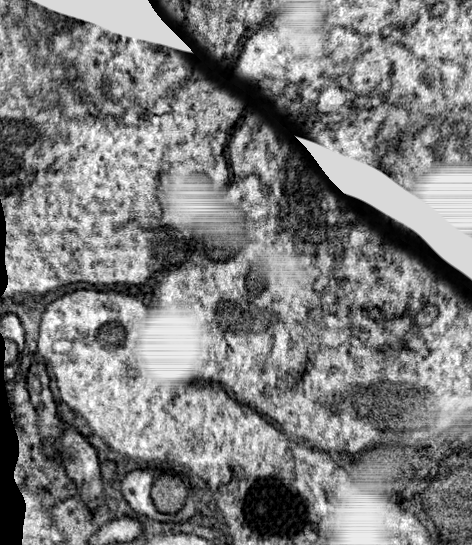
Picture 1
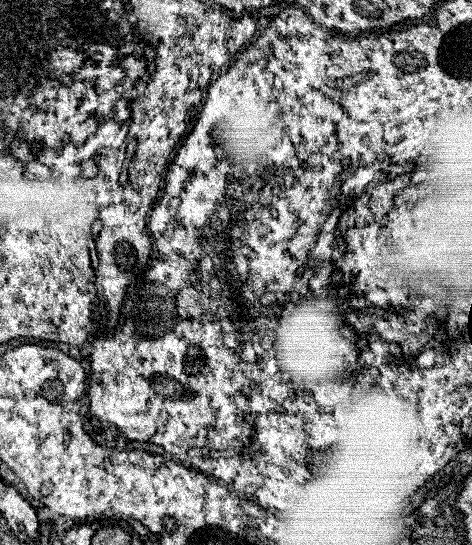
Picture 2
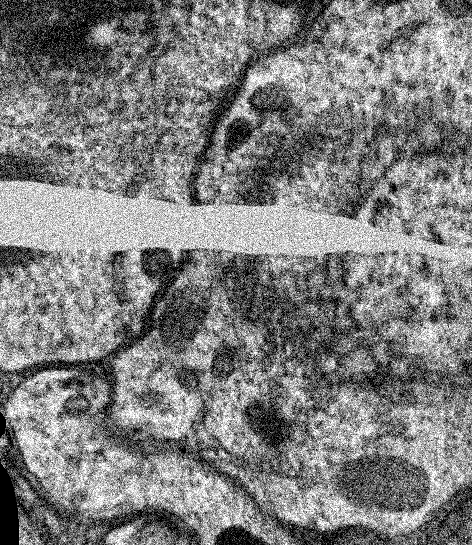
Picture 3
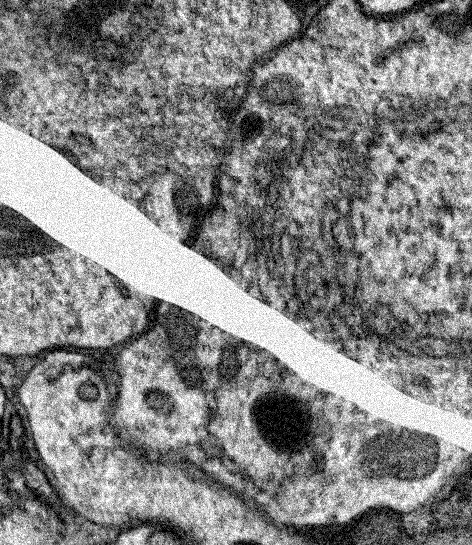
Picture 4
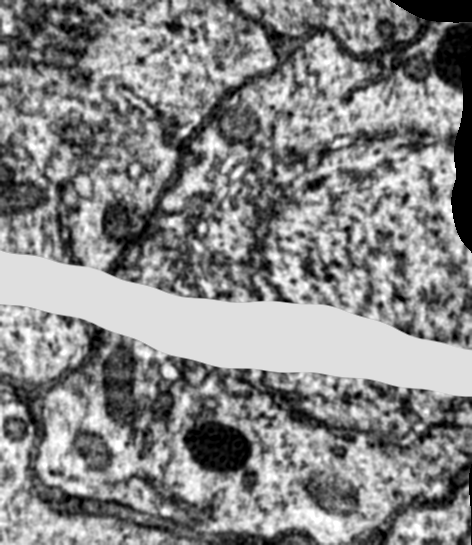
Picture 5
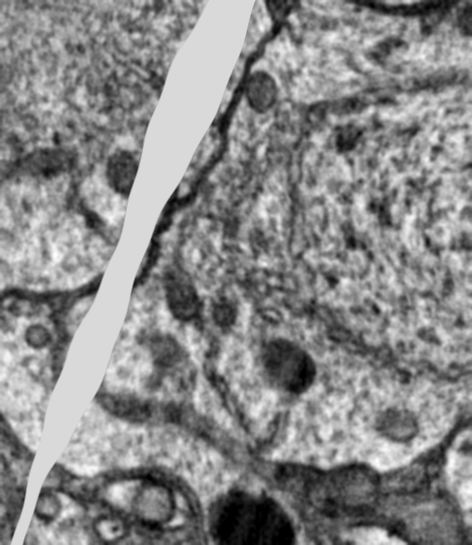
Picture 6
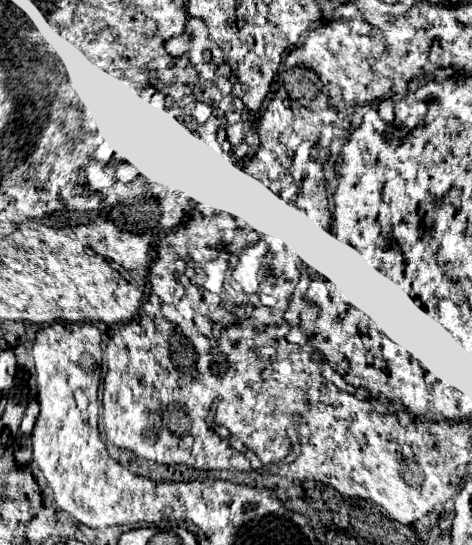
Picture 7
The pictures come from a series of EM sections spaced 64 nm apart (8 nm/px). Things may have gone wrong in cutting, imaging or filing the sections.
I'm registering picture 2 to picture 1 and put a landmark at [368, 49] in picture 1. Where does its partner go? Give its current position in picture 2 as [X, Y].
[310, 103]

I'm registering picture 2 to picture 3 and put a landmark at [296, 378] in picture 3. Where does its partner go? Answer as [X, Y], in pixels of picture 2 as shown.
[267, 371]

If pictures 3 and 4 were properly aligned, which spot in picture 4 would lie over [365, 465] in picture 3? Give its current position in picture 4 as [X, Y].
[381, 440]

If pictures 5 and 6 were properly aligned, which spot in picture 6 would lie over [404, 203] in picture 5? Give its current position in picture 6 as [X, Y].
[438, 155]

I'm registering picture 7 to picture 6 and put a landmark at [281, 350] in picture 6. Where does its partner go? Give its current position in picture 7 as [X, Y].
[282, 384]

